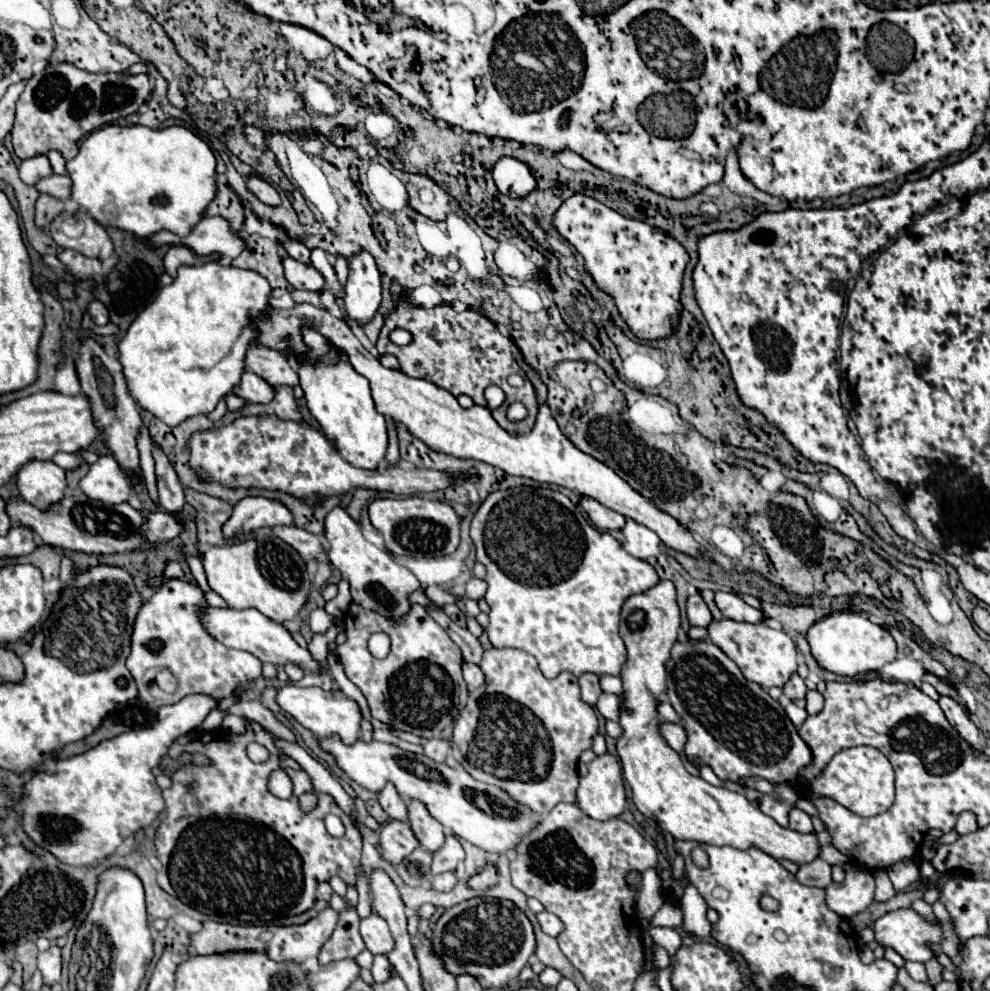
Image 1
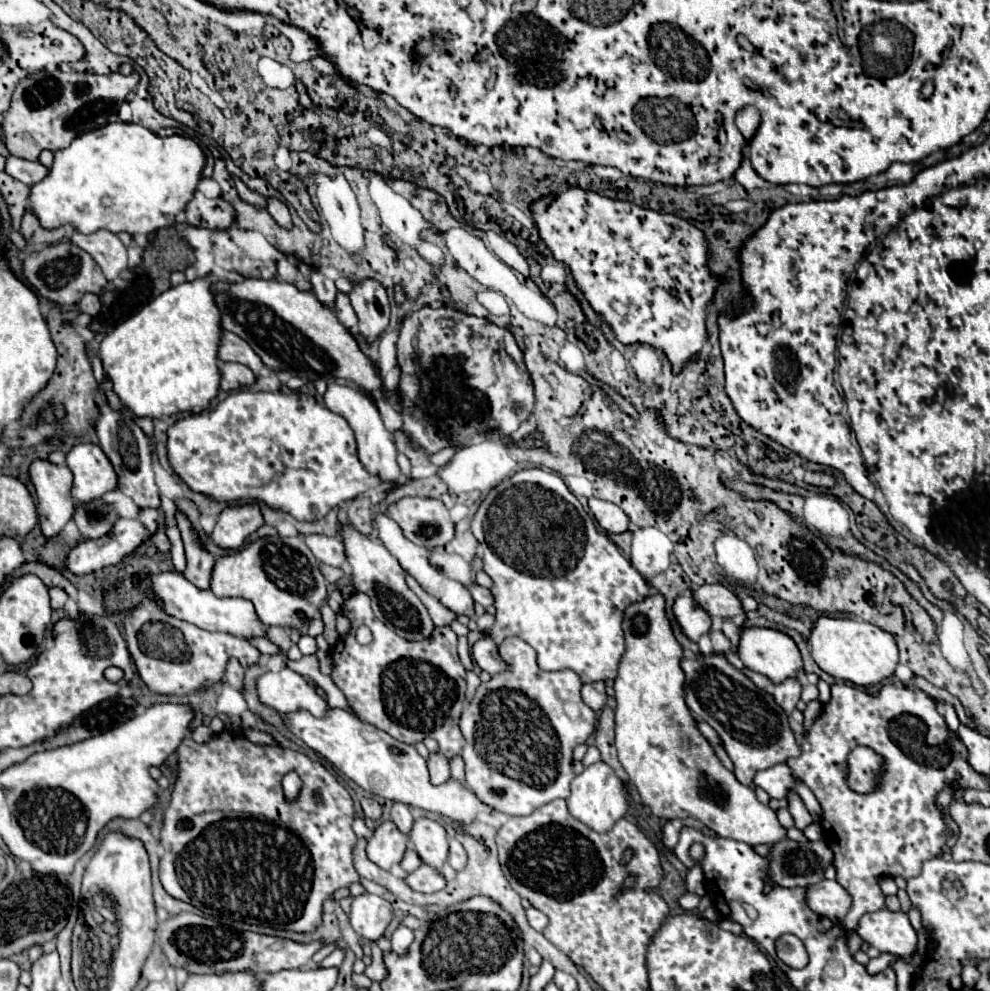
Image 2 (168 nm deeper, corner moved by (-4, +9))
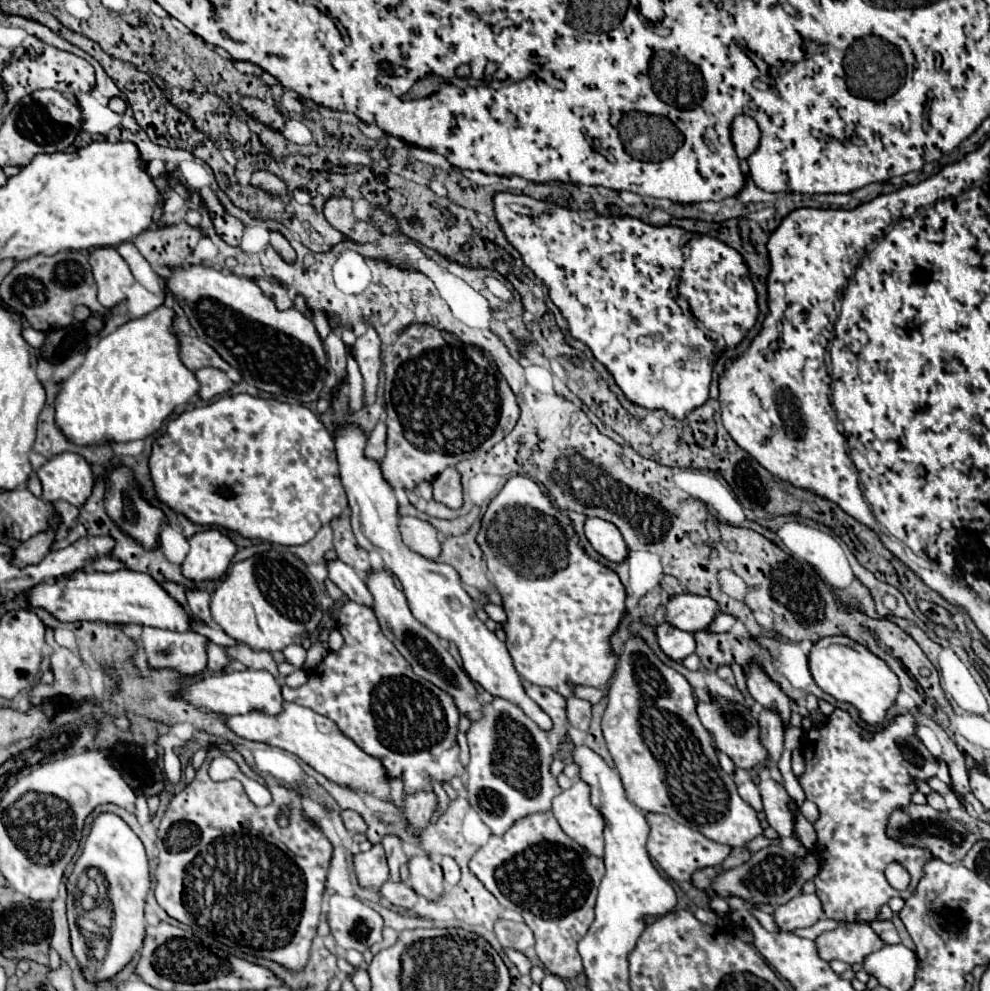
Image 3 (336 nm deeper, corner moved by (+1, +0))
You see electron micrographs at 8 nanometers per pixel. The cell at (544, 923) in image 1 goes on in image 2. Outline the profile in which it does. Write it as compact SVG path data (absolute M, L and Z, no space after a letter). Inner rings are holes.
M528 908L528 910L526 910L526 916L528 916L530 926L536 928L536 930L540 930L540 932L548 926L548 916L546 916L544 912L536 910L536 908Z

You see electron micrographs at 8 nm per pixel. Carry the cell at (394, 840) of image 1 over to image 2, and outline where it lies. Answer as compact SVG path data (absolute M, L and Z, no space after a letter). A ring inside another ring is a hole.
M392 820L382 822L376 830L372 840L368 842L368 858L378 864L384 870L390 870L394 864L398 864L408 848L410 836L408 834L400 834L400 830L396 830L396 826L392 826Z

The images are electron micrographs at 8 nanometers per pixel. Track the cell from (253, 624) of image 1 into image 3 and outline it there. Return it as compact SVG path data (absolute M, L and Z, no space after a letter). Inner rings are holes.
M119 569L115 573L77 571L55 579L55 583L37 583L27 591L27 603L49 611L61 623L95 621L95 623L135 623L171 631L189 631L187 611L171 599L161 585L147 573Z

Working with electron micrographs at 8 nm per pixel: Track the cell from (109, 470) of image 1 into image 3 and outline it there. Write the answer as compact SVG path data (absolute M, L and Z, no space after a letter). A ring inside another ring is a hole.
M59 453L41 465L35 475L43 485L45 501L67 501L81 507L93 491L91 465L77 453Z

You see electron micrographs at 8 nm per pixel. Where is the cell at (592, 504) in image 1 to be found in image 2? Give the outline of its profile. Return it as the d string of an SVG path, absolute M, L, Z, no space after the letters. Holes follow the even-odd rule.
M590 498L588 506L594 514L594 518L598 520L598 524L606 530L606 532L624 532L628 530L628 516L624 514L622 508L618 508L612 502L600 500L600 498Z

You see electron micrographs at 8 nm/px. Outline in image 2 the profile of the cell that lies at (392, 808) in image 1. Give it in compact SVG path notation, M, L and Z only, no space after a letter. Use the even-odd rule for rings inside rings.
M396 802L396 804L392 806L390 818L394 820L394 824L396 824L402 832L410 832L410 828L412 828L412 812L410 812L410 806L406 806L406 804L402 804L402 802Z

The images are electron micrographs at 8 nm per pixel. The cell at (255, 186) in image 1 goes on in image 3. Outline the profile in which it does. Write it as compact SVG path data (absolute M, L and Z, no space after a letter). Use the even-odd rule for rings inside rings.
M275 231L271 233L271 247L281 255L285 263L295 263L295 251L281 233L275 233Z

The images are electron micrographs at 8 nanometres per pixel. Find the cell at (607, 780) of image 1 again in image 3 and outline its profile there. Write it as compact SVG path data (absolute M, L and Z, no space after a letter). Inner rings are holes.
M575 781L567 791L553 799L551 811L565 835L575 839L591 855L603 855L603 817L589 801L589 787Z

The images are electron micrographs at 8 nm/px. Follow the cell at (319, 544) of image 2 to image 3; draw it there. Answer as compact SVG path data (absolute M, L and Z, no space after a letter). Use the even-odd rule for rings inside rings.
M331 561L329 567L329 579L355 603L371 607L371 591L367 591L367 585L363 583L363 577L357 575L357 571L343 561Z

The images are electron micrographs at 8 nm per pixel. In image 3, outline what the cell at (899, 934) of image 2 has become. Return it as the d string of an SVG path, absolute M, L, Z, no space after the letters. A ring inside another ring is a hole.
M841 925L833 931L821 933L815 943L823 961L837 959L849 965L861 963L865 955L885 945L869 925Z

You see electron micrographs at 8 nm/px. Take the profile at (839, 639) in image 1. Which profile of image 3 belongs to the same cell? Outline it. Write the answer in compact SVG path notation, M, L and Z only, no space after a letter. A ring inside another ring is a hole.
M843 635L823 637L821 641L817 641L809 653L809 669L815 683L827 695L841 703L853 705L867 725L883 723L899 693L899 679L887 667L887 663L873 655L865 645Z

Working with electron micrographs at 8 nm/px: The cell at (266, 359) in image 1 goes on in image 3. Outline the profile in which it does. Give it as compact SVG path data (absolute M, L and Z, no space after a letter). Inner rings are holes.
M177 335L177 341L179 341L179 359L187 369L191 371L201 367L229 369L229 365L217 355L217 351L207 343L203 343L197 335Z

